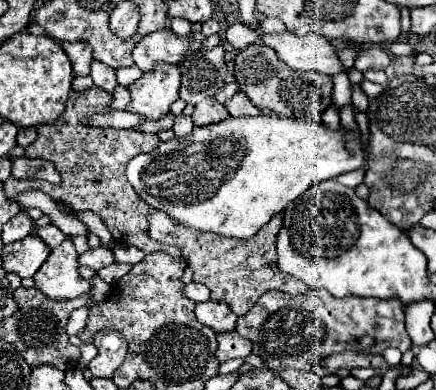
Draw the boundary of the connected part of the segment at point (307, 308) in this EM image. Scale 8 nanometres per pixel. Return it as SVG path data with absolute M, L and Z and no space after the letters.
M307 290L297 296L269 292L259 298L259 302L237 320L235 328L243 338L253 342L253 354L267 362L269 370L279 368L297 368L311 370L313 364L331 352L357 350L357 340L363 334L371 334L377 340L373 346L375 352L383 352L385 348L399 348L401 352L413 348L409 336L405 332L405 312L401 310L401 302L385 300L377 302L373 298L333 298L327 290Z

